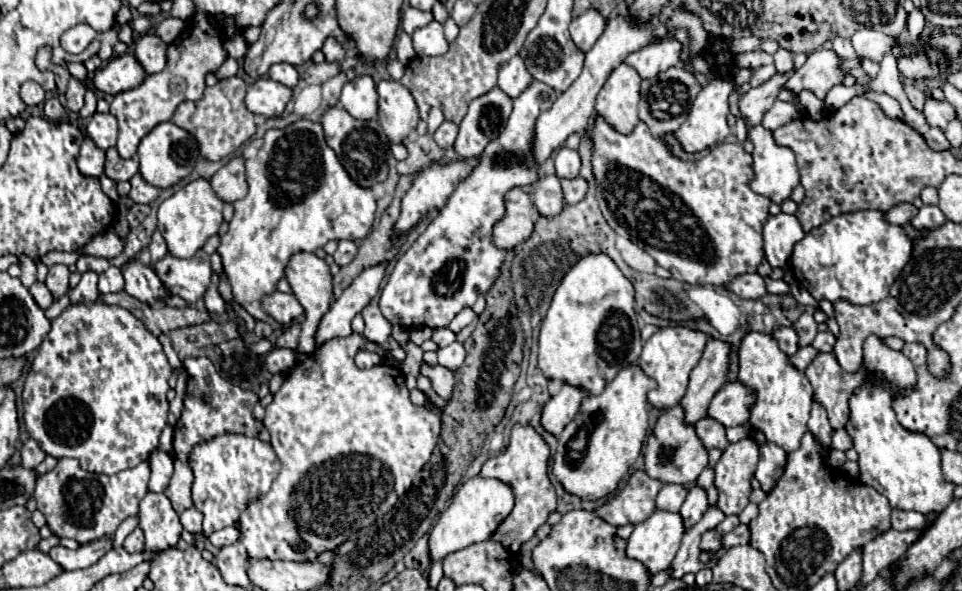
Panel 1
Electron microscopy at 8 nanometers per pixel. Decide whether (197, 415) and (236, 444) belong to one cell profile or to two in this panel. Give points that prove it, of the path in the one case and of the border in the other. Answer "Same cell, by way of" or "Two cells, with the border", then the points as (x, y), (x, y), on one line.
Two cells, with the border (193, 480), (192, 470), (187, 464), (187, 456), (194, 445), (213, 439), (216, 435), (223, 435), (225, 432), (240, 432), (242, 435), (258, 436)

